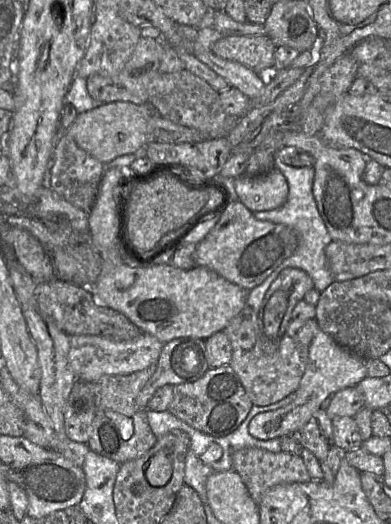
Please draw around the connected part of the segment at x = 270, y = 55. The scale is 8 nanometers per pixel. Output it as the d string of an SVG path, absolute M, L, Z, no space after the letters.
M266 35L222 36L212 46L213 53L240 63L259 75L272 76L275 46Z

